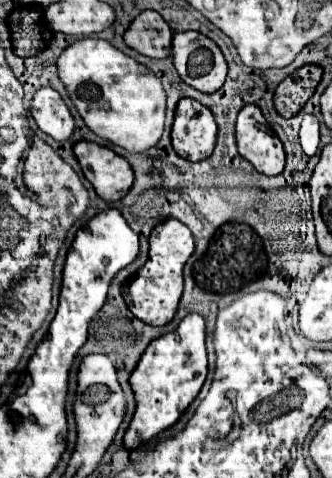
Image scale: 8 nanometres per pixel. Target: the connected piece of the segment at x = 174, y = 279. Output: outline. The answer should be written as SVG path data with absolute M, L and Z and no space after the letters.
M174 218L158 224L152 230L148 262L122 288L122 296L124 296L130 312L136 318L140 318L142 322L146 322L150 326L164 326L174 318L182 290L184 290L182 270L184 270L186 260L194 254L194 248L196 248L196 244L194 244L194 236L192 236L190 228Z

